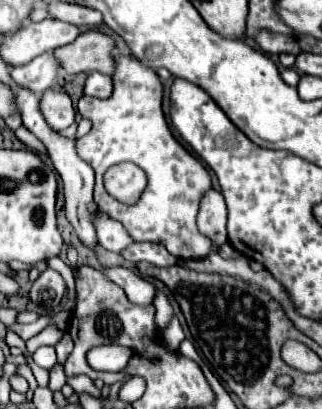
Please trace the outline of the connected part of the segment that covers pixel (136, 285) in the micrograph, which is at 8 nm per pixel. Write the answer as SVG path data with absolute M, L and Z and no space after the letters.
M106 265L106 267L102 267L102 273L112 283L122 287L132 303L140 303L140 305L152 303L152 299L154 299L154 285L150 281L146 281L142 275L136 275L132 269L122 267L122 265L116 265L116 267Z

